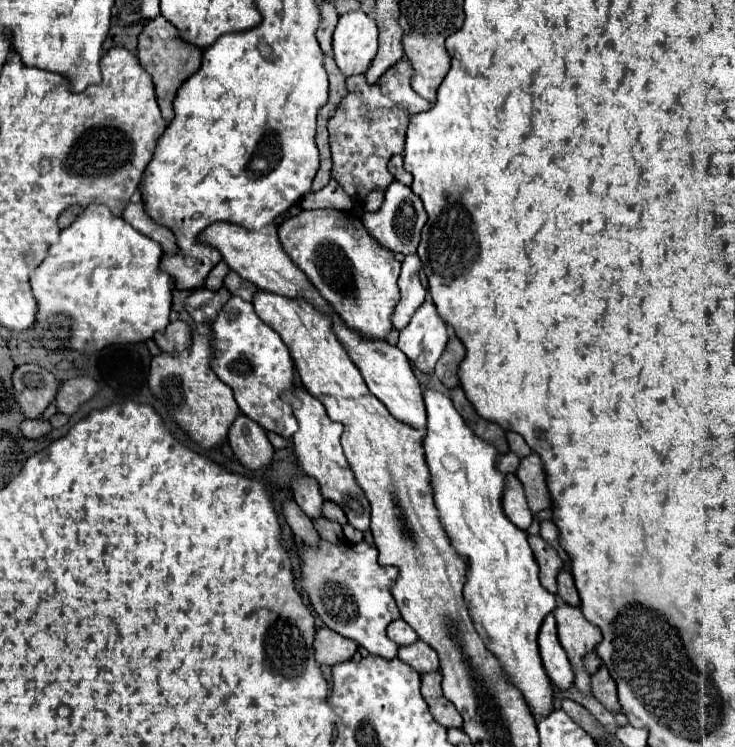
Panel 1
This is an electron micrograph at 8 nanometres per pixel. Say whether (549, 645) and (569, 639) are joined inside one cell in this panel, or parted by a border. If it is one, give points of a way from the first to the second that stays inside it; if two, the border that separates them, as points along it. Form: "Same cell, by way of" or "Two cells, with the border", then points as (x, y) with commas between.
Two cells, with the border (553, 612), (560, 645), (568, 654), (568, 659), (575, 673), (573, 686)

